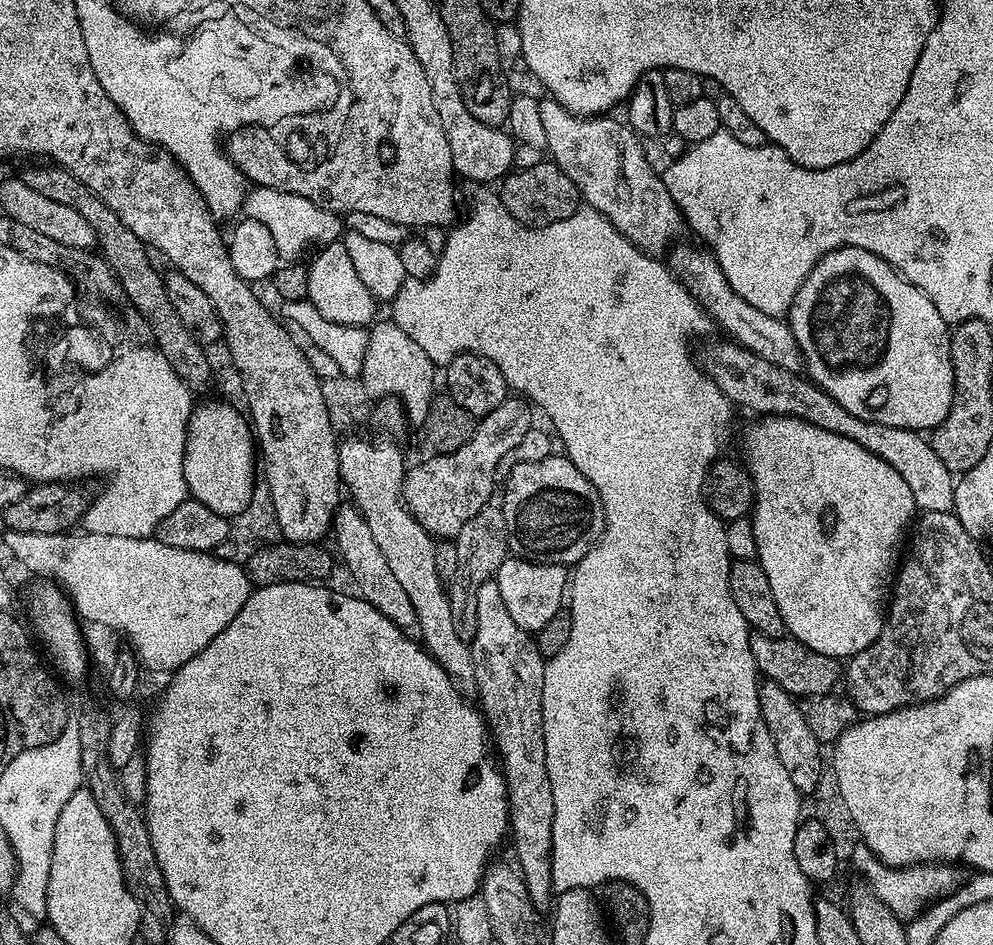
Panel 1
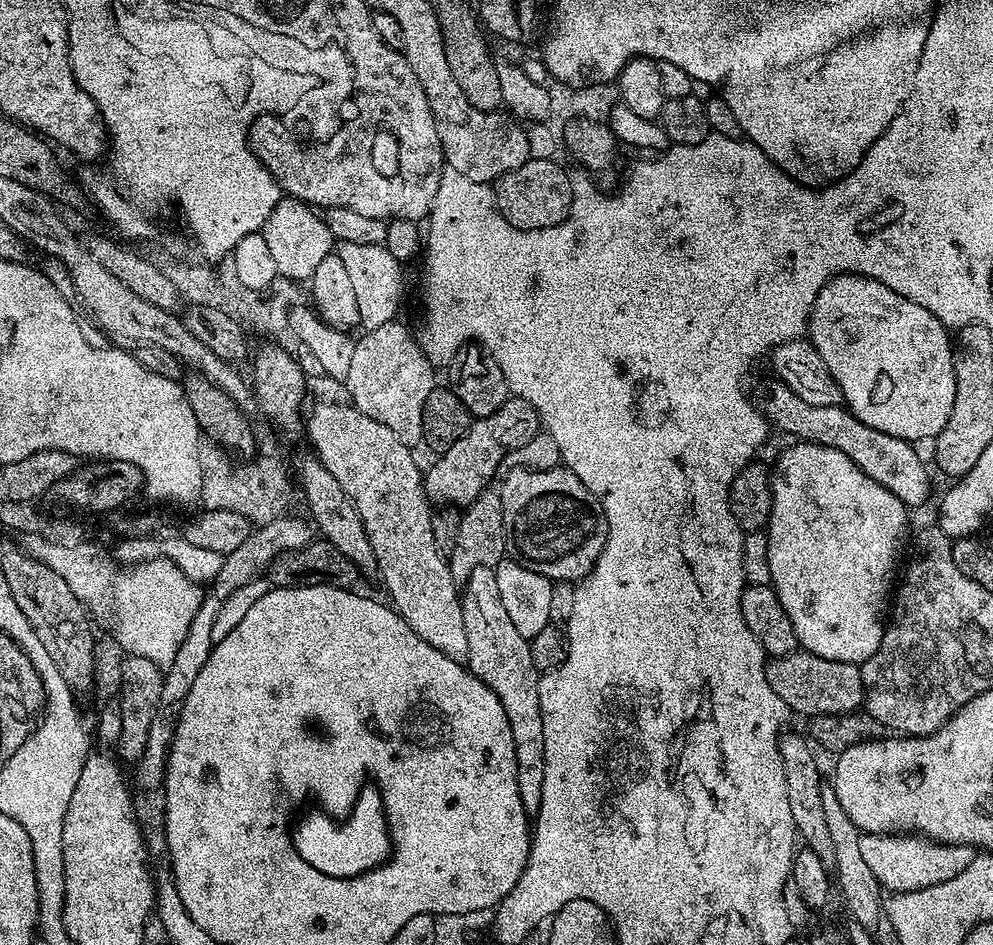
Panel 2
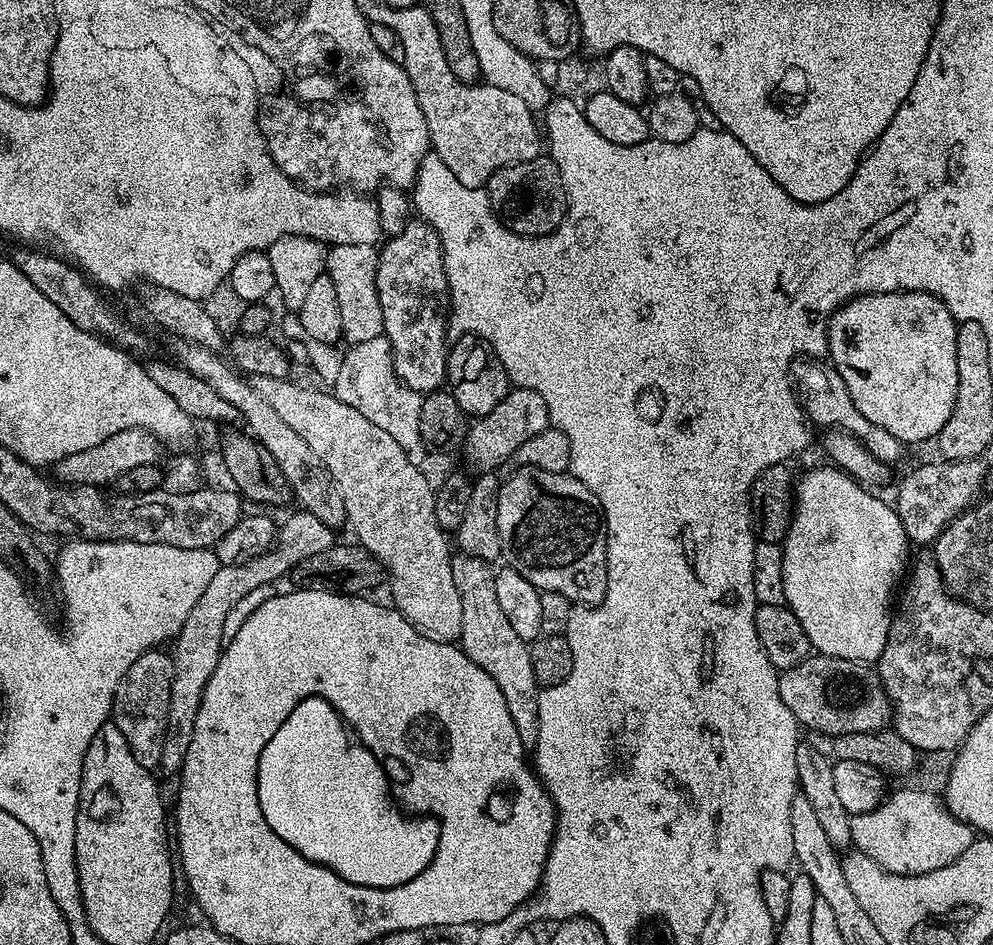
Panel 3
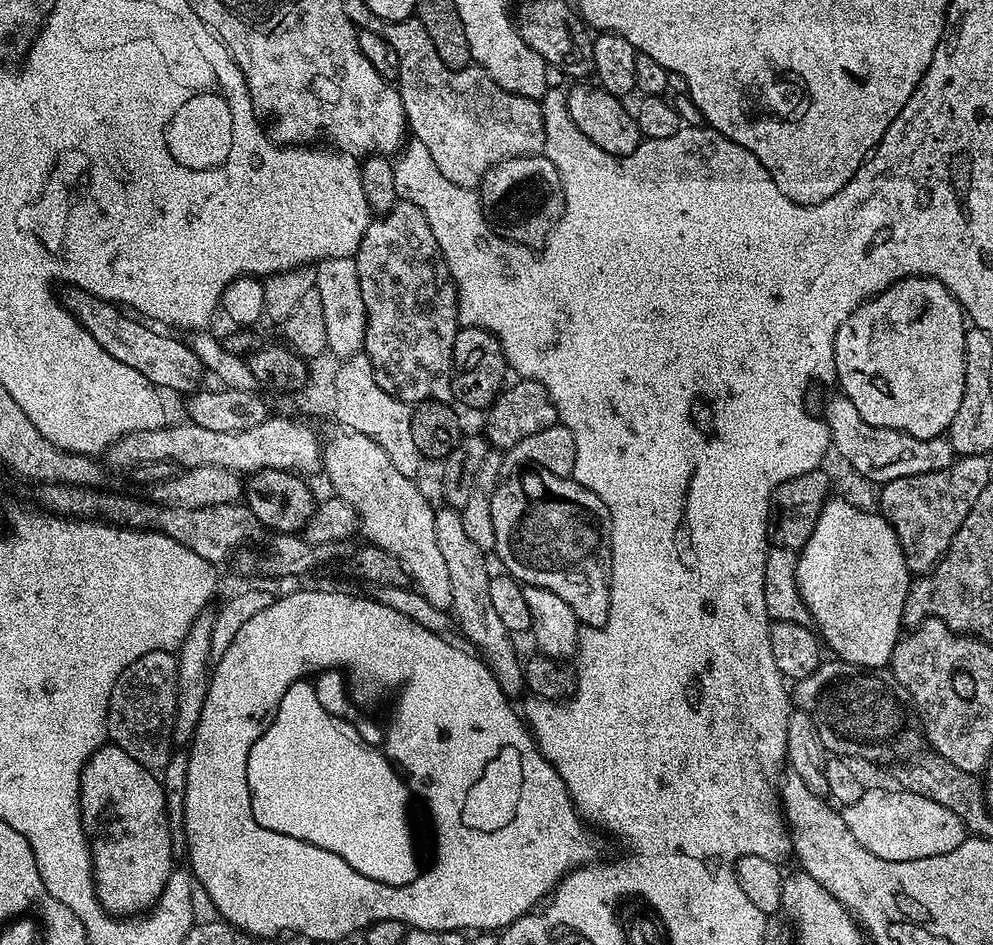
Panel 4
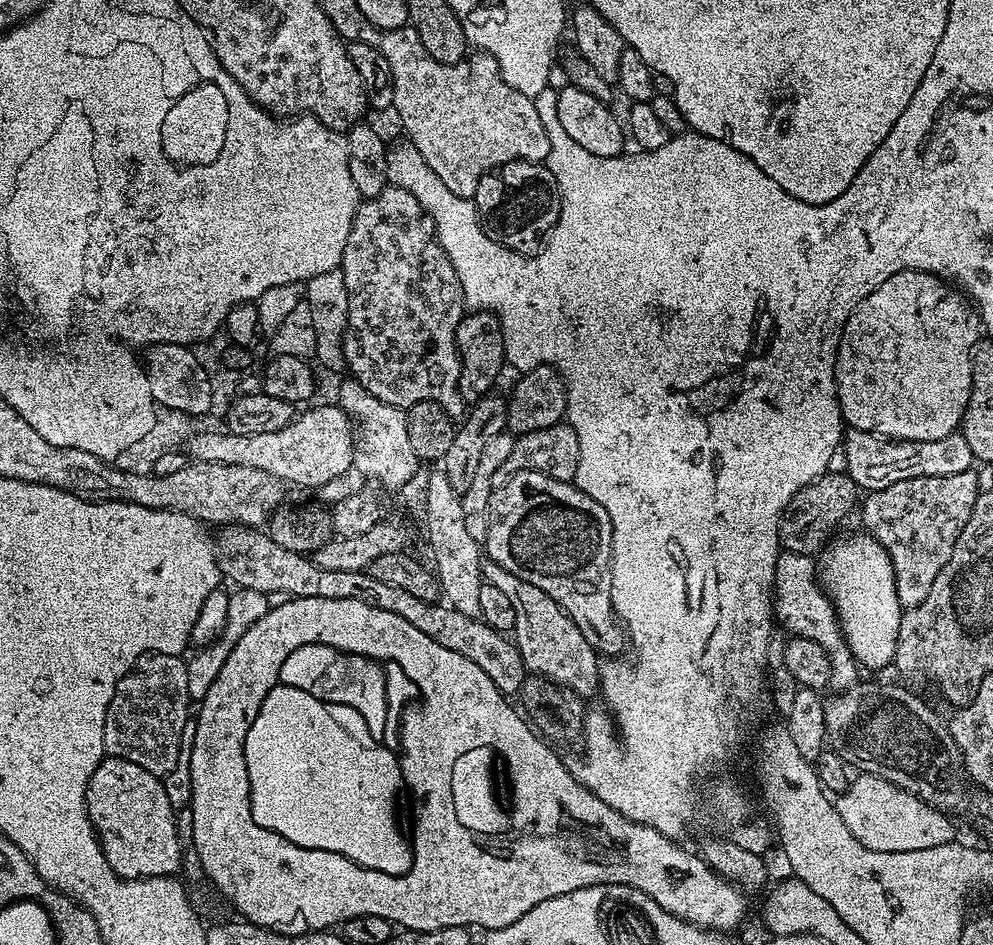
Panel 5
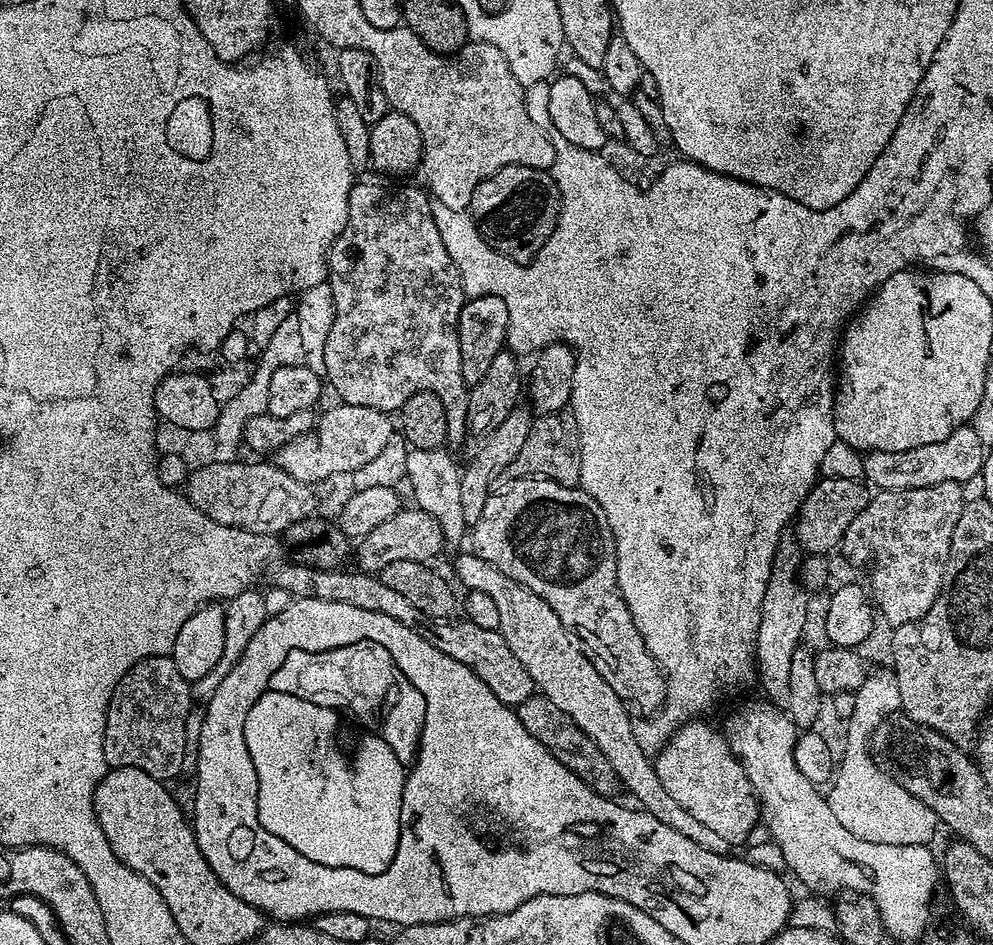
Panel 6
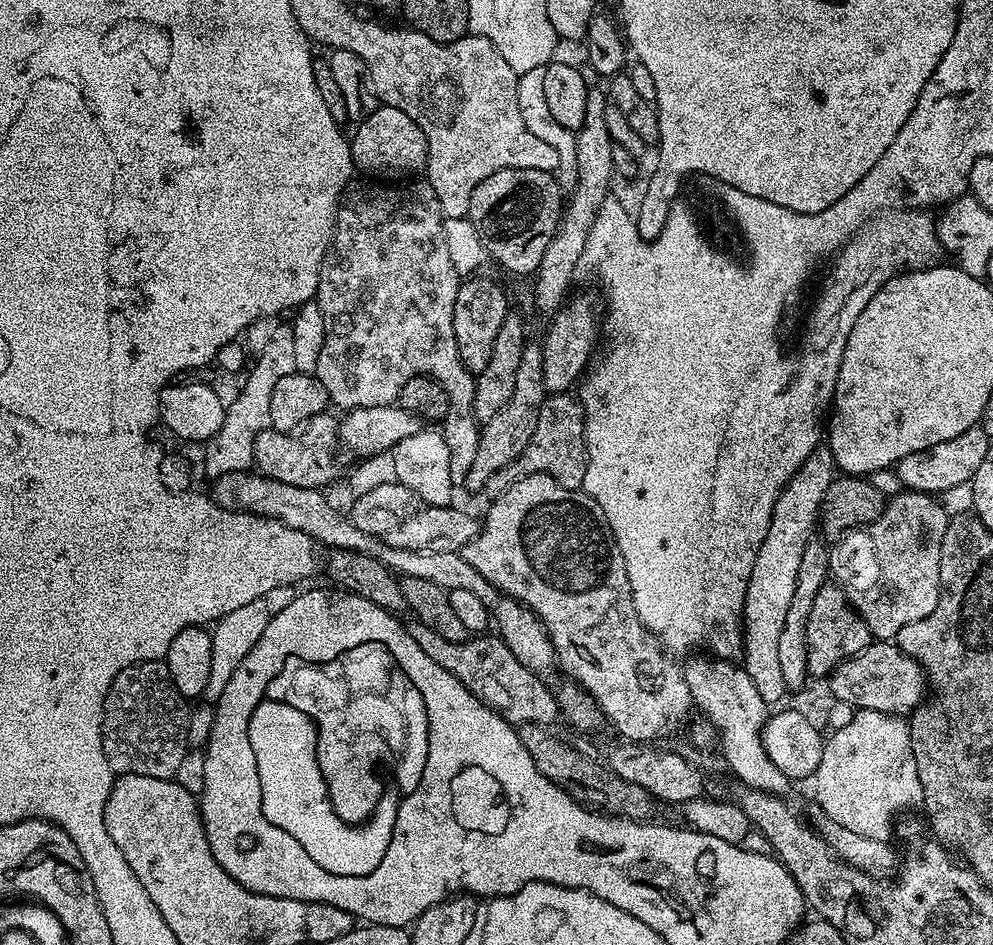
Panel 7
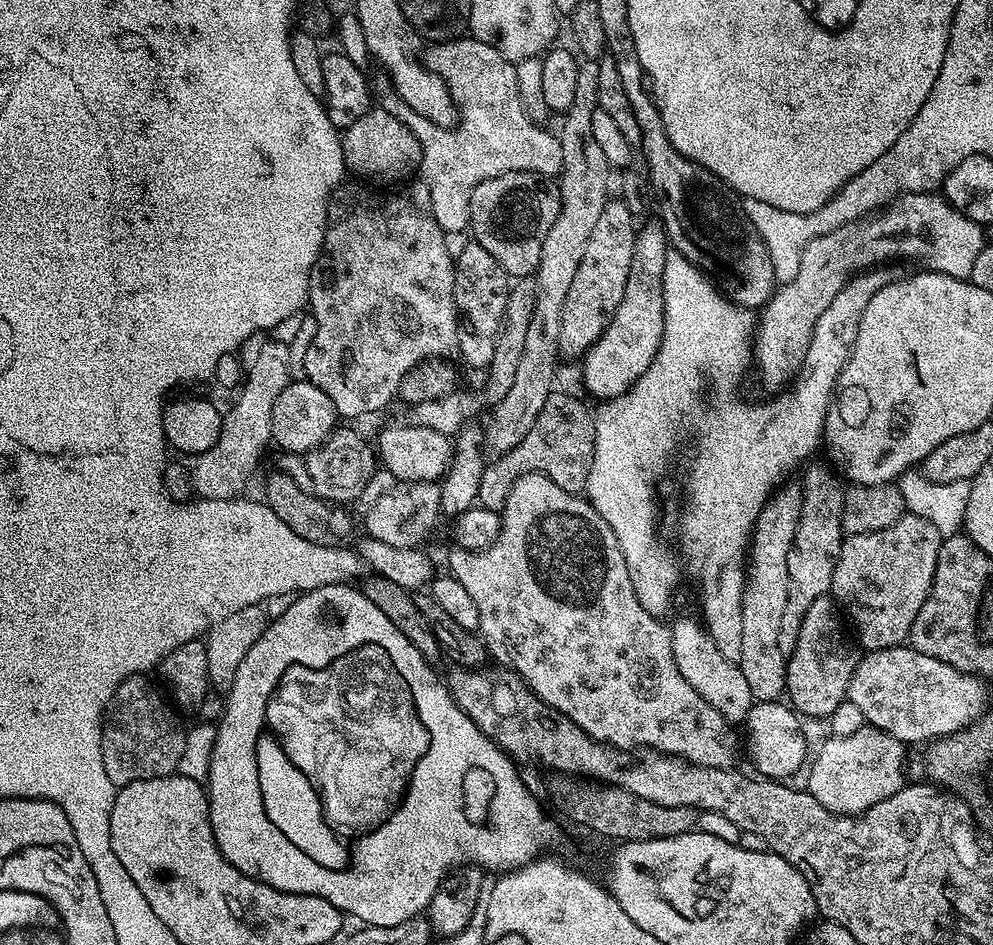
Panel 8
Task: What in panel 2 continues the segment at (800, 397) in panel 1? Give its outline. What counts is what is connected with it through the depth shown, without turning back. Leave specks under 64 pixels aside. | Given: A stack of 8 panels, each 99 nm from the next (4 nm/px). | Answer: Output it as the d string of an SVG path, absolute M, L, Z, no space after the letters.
M769 378L761 386L758 407L767 416L769 425L776 427L777 424L786 435L792 436L788 438L830 446L834 450L842 450L842 454L846 454L846 458L850 458L850 462L854 462L854 466L858 466L858 470L862 470L867 476L874 478L874 482L886 486L886 490L890 490L909 509L915 510L927 502L928 495L932 492L932 480L928 477L928 468L924 465L923 458L916 453L917 445L915 443L902 438L894 438L894 434L882 434L882 430L874 430L870 426L866 426L866 422L862 422L855 414L849 412L847 407L838 404L810 406L810 402L798 398L798 394L794 394L794 390L790 390L790 386L786 386L775 378Z

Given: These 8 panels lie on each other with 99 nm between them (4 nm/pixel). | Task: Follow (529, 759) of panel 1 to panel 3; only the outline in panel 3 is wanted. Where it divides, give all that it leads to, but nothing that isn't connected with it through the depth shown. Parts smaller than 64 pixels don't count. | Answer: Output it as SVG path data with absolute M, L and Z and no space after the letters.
M456 554L452 558L452 573L454 586L458 586L458 598L462 598L459 647L475 664L482 666L482 670L486 670L494 682L498 682L498 690L502 690L502 698L506 698L506 707L510 709L510 718L514 718L514 726L518 726L518 738L522 738L525 749L535 749L540 688L534 678L534 666L530 662L529 641L518 638L506 614L502 614L502 606L498 606L496 572L489 561L481 556Z

